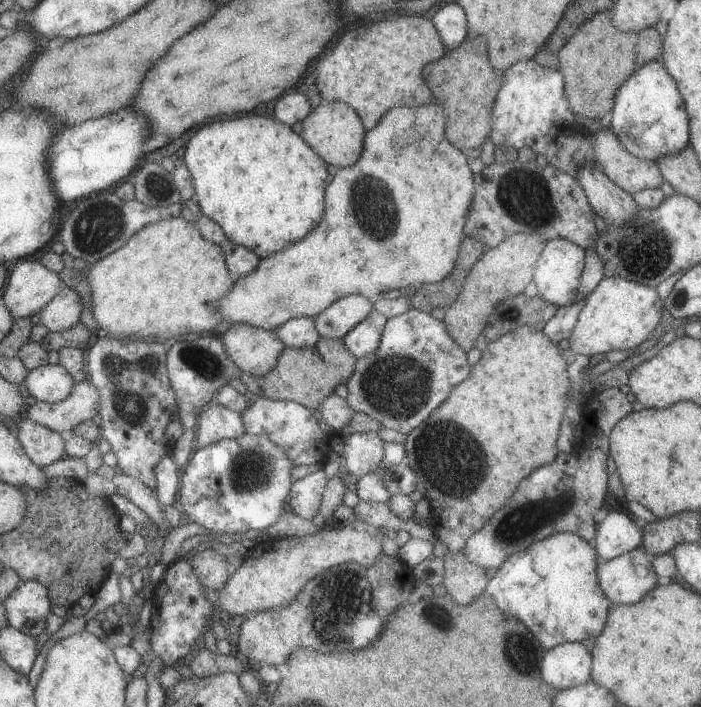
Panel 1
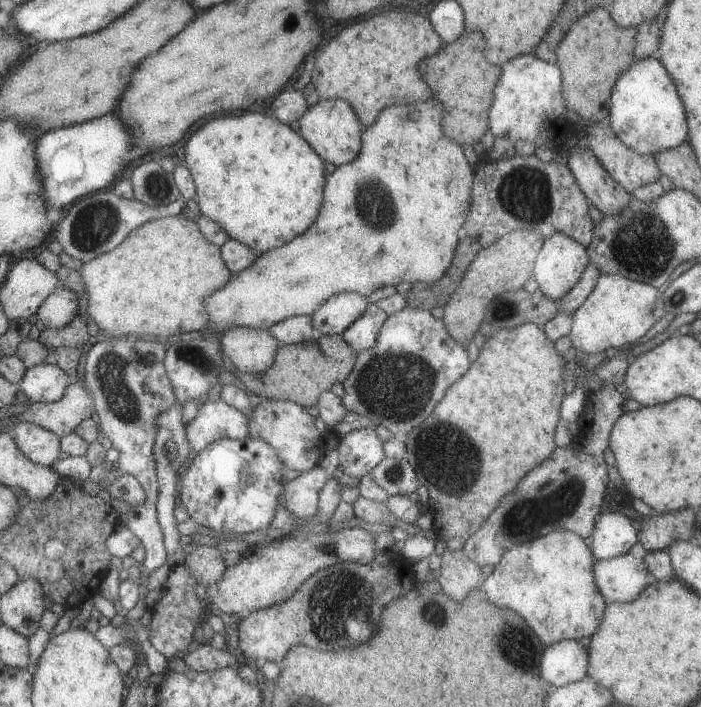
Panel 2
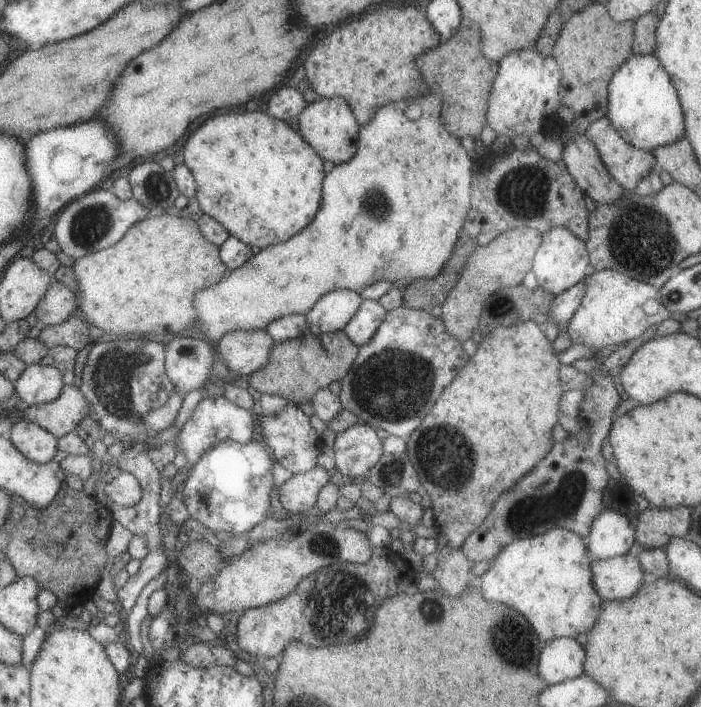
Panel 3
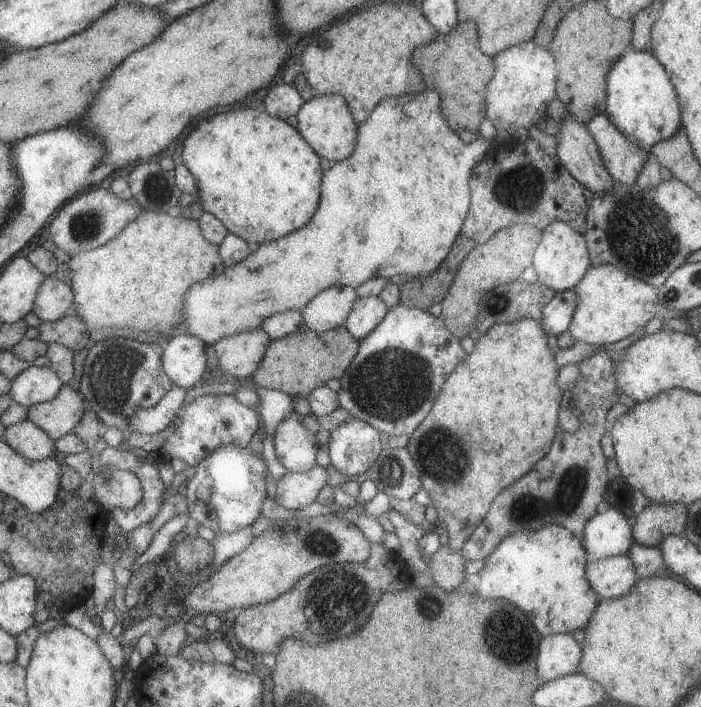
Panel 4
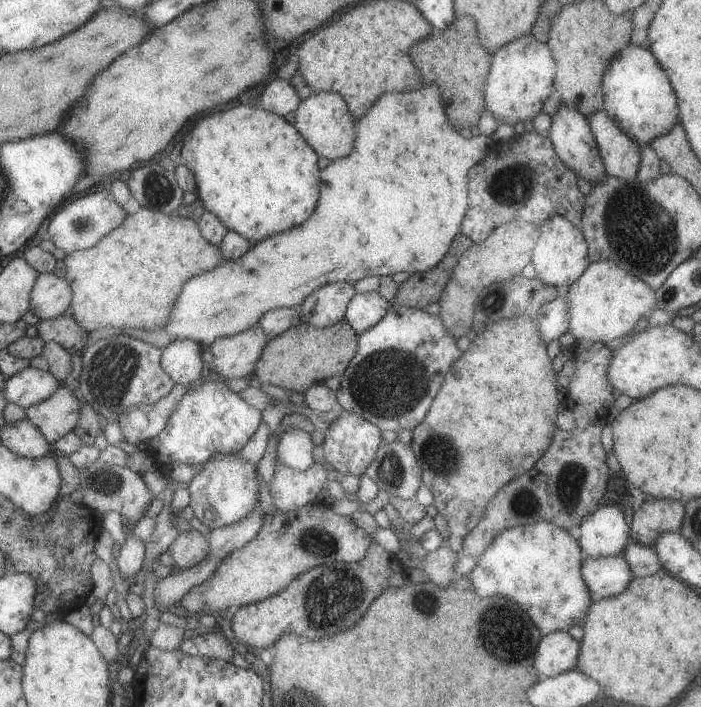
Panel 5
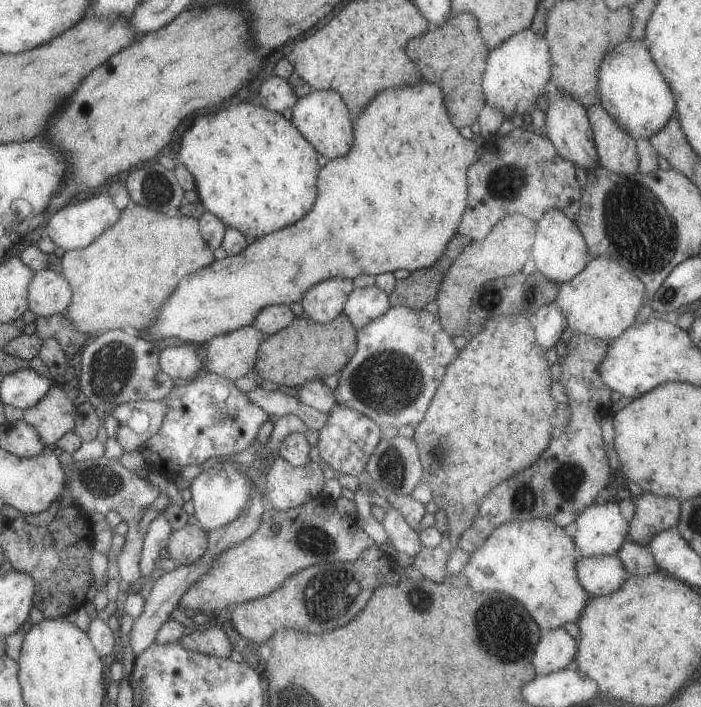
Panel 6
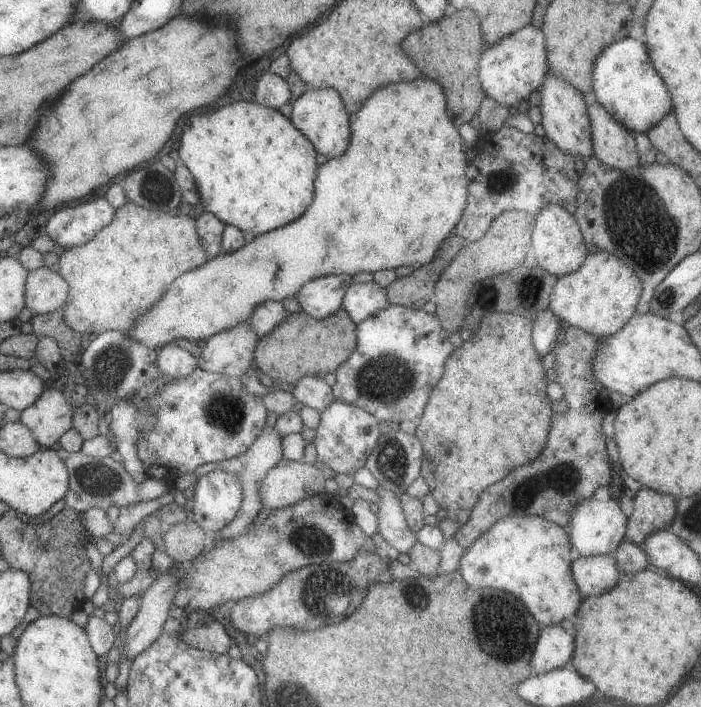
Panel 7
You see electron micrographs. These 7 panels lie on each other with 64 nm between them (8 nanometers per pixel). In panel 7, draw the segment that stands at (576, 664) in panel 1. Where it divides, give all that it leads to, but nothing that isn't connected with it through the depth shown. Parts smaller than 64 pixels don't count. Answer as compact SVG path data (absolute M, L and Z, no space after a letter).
M561 625L543 626L531 665L534 674L544 674L566 666L574 658L575 638Z

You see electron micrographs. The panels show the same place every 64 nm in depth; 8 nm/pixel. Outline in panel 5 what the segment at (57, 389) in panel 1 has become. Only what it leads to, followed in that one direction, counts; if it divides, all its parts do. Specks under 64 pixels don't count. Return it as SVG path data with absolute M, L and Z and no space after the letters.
M27 367L22 372L6 378L2 392L8 403L28 409L47 400L62 384L49 371Z

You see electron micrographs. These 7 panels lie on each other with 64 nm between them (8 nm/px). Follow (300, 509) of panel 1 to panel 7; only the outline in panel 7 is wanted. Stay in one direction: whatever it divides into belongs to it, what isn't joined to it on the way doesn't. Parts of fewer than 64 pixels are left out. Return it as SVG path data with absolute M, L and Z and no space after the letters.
M284 456L261 480L261 501L266 508L283 509L306 497L323 496L325 480L318 465L289 461Z

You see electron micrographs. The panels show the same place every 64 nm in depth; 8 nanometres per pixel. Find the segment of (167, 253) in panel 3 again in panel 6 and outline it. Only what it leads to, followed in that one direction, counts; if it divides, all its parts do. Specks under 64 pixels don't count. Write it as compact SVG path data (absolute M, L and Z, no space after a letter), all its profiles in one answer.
M136 205L134 208L126 207L124 210L121 210L118 222L110 228L107 228L90 246L83 249L66 251L63 255L62 276L70 283L73 292L65 314L80 332L86 333L89 336L92 336L92 334L98 332L98 330L113 331L114 329L120 329L121 331L128 332L148 330L154 326L155 319L159 316L159 310L164 306L164 303L168 298L170 298L170 295L175 291L175 288L178 286L178 283L182 278L187 274L192 274L193 272L210 266L214 261L218 260L219 257L220 254L213 251L204 240L199 229L199 219L180 214L171 217L170 215L156 212L140 205Z

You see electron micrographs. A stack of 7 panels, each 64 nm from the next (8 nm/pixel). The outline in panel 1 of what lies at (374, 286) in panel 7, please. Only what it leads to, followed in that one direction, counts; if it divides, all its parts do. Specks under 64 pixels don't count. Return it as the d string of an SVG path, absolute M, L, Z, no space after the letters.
M373 309L366 320L356 324L341 340L356 356L356 359L364 358L366 354L372 354L380 346L382 330L384 330L387 320L388 318L382 312Z

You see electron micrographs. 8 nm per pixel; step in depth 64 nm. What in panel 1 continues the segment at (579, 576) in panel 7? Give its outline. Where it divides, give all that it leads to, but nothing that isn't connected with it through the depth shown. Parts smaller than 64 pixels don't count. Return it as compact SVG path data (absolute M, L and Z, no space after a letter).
M632 550L613 560L598 560L597 576L611 603L634 604L658 585L658 576L644 550Z

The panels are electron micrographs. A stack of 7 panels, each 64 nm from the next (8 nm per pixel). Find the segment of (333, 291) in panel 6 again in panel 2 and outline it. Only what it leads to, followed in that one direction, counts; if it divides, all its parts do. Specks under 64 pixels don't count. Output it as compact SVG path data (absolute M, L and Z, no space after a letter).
M340 292L330 298L311 315L312 326L323 335L343 334L371 304L366 295Z

